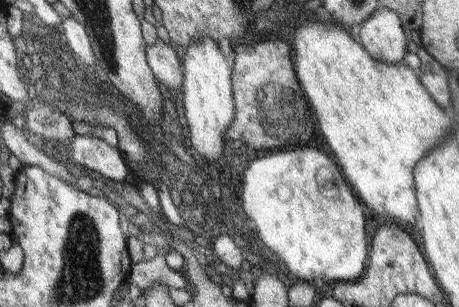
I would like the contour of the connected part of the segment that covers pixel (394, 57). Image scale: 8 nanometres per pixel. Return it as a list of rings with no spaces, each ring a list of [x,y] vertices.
[[[380,6],[360,24],[362,46],[378,62],[392,65],[405,62],[408,43],[399,17],[388,8]]]

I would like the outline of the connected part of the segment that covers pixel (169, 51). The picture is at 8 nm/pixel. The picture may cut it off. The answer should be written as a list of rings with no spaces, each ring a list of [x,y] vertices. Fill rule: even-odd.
[[[158,38],[146,47],[146,56],[156,80],[176,94],[184,90],[184,68],[174,45],[168,45]]]

